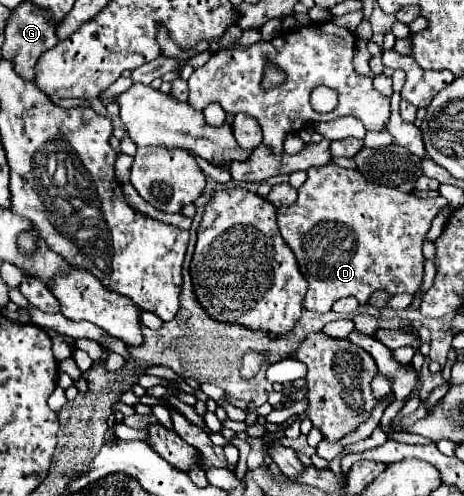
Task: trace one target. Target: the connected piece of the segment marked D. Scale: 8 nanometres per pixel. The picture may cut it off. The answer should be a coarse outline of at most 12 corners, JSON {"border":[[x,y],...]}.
{"border":[[308,169],[280,233],[304,307],[416,293],[444,197]]}

